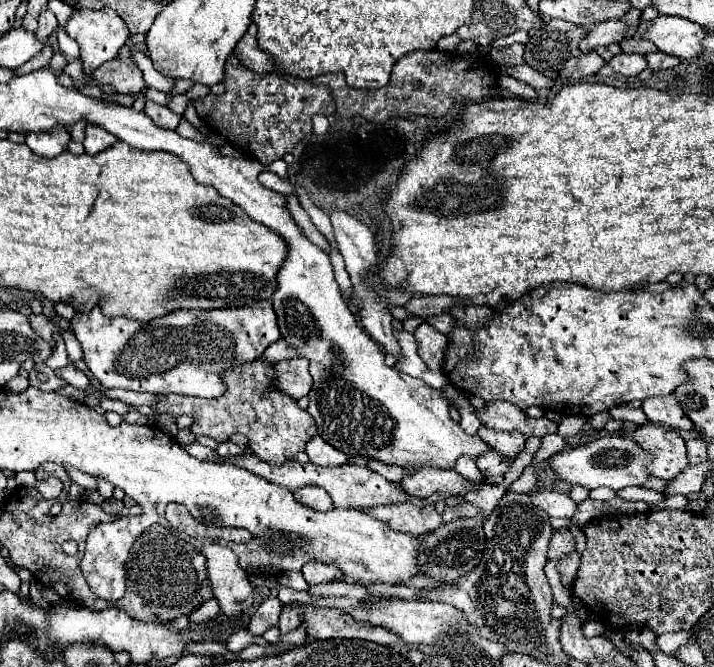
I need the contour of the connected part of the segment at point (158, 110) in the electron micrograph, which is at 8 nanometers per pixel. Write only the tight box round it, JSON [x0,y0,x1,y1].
[144,99,180,129]

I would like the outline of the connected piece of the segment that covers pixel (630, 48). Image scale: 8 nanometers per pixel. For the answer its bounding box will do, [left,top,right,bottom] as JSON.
[620,35,656,55]

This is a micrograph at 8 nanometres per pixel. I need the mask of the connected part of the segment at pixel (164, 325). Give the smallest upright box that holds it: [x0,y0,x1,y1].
[72,301,280,397]

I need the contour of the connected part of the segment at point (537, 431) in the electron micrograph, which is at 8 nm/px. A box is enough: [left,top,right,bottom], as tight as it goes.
[478,401,558,437]

